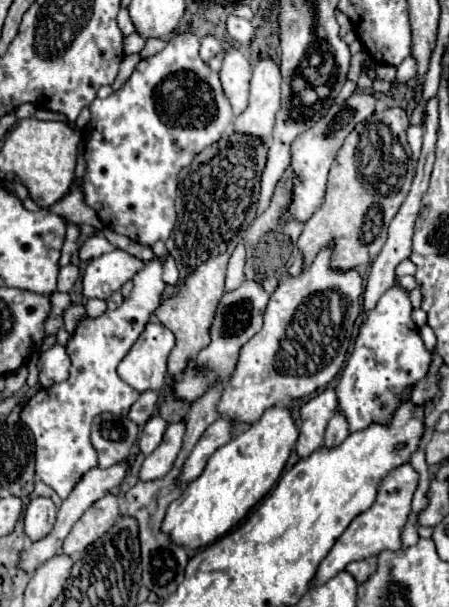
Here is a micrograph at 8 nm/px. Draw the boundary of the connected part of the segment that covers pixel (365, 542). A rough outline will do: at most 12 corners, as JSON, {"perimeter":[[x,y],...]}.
{"perimeter":[[390,472],[316,572],[324,584],[352,560],[402,548],[418,472]]}

